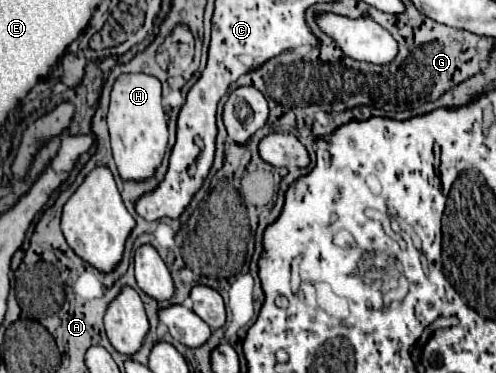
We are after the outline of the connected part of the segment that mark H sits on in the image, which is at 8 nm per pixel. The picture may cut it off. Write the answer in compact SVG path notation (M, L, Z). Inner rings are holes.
M143 73L121 75L111 91L111 105L107 113L111 133L111 149L117 171L123 181L145 181L155 175L167 149L167 121L161 105L159 79Z

